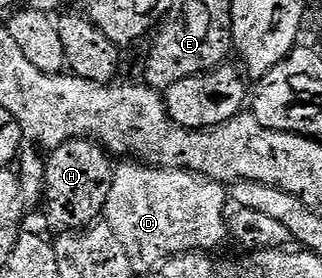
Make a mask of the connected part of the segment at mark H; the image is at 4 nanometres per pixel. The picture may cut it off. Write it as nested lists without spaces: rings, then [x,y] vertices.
[[[76,140],[66,142],[64,146],[59,146],[46,156],[47,171],[41,174],[41,181],[45,187],[45,202],[47,198],[47,218],[56,226],[56,231],[79,232],[98,223],[107,209],[109,188],[115,179],[115,166],[107,151],[89,140]]]

